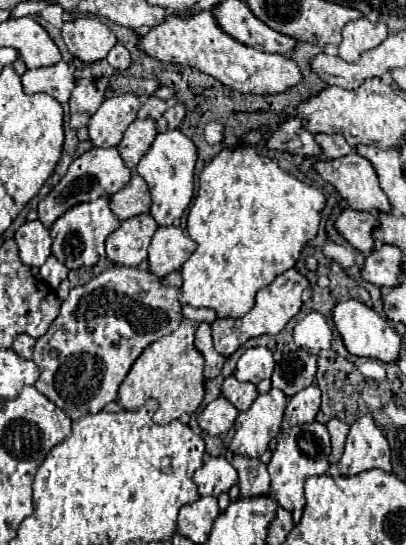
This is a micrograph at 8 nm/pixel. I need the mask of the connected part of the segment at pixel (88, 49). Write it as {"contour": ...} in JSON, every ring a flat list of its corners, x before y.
{"contour":[[89,17,67,21,61,35,69,53,83,63,97,63,105,59,117,43,113,31,105,23]]}

